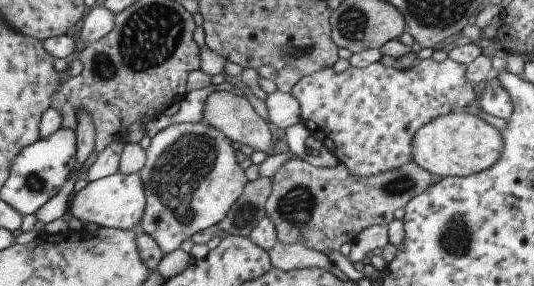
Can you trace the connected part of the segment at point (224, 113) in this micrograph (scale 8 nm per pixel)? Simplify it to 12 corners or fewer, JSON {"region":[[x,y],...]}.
{"region":[[215,90],[203,118],[236,145],[275,149],[245,96]]}

